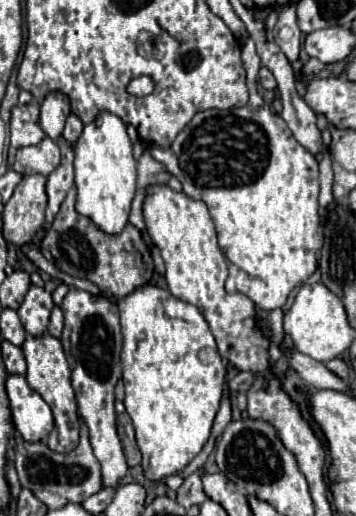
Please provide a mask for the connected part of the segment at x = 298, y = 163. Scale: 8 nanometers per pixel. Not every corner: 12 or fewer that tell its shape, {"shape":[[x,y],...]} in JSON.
{"shape":[[256,92],[150,152],[208,206],[226,290],[282,308],[322,248],[318,162]]}

